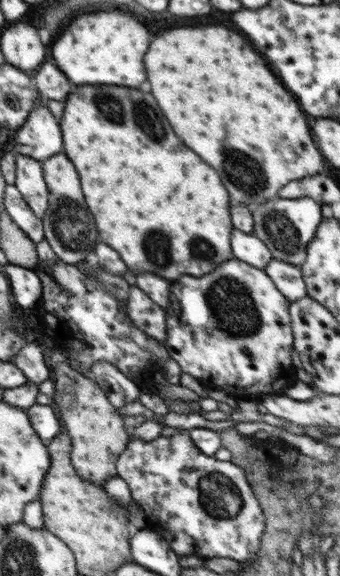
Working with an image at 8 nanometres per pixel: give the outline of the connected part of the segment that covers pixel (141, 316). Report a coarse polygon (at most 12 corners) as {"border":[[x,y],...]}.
{"border":[[133,285],[127,315],[153,340],[167,338],[167,314]]}

